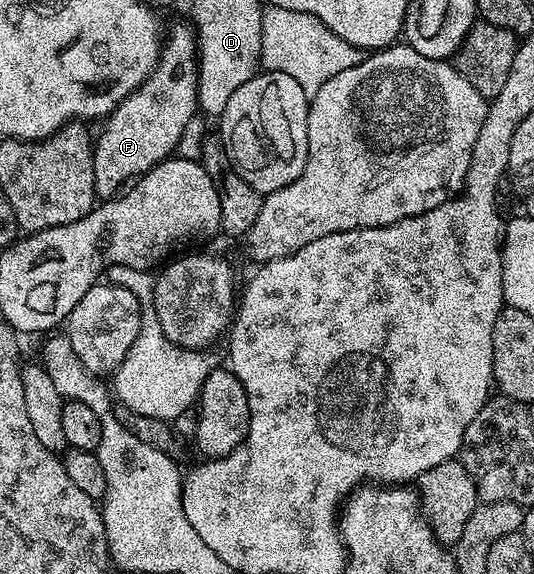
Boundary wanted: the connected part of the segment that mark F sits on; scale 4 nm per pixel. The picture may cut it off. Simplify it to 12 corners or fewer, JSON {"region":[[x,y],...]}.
{"region":[[190,25],[94,139],[96,199],[178,151],[199,110]]}

